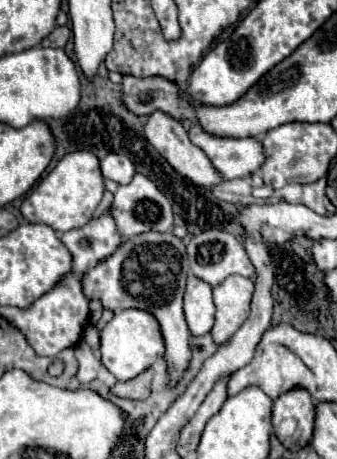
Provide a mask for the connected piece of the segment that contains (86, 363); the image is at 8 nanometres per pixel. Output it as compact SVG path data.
M78 343L76 347L74 347L74 351L76 351L76 359L78 359L78 373L76 373L76 377L80 379L80 383L82 385L86 385L86 383L90 383L92 379L96 379L96 373L98 373L98 369L102 367L102 363L100 363L100 359L96 357L96 353L94 353L94 349L88 345L88 343Z

